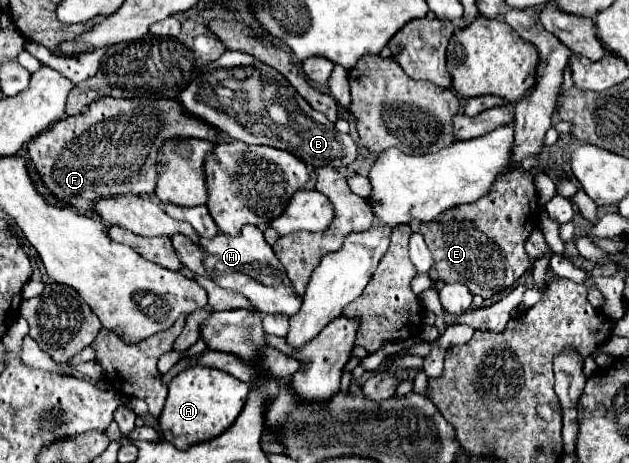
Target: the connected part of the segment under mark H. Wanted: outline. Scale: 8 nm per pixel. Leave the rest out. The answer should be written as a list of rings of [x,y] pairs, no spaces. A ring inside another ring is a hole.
[[[244,226],[238,236],[226,236],[218,232],[214,238],[206,238],[206,242],[202,238],[198,242],[192,242],[188,236],[174,234],[172,246],[186,268],[190,268],[198,276],[210,278],[224,290],[246,296],[262,314],[292,316],[302,306],[302,298],[296,296],[288,276],[284,274],[284,268],[280,266],[280,260],[266,244],[262,232],[256,226]]]

